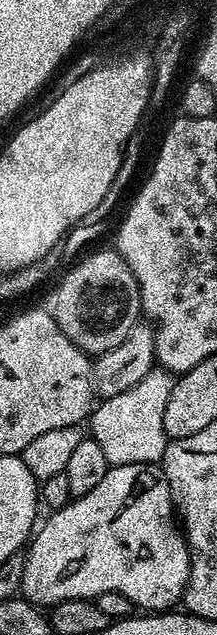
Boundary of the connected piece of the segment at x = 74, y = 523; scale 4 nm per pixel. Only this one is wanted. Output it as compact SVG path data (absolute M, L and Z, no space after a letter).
M137 463L136 465L111 466L104 473L104 481L96 485L94 489L88 489L88 493L71 498L68 505L64 505L59 511L50 511L47 514L46 524L39 526L33 532L24 554L24 575L22 577L21 594L30 603L36 603L43 609L53 608L56 603L72 601L73 599L93 599L97 600L100 593L115 591L124 593L128 601L132 601L135 608L146 613L166 613L171 610L173 603L177 604L186 592L186 582L190 576L190 546L186 543L186 537L179 520L176 518L174 502L170 496L170 486L166 483L166 478L162 476L161 470L157 466L148 463Z

